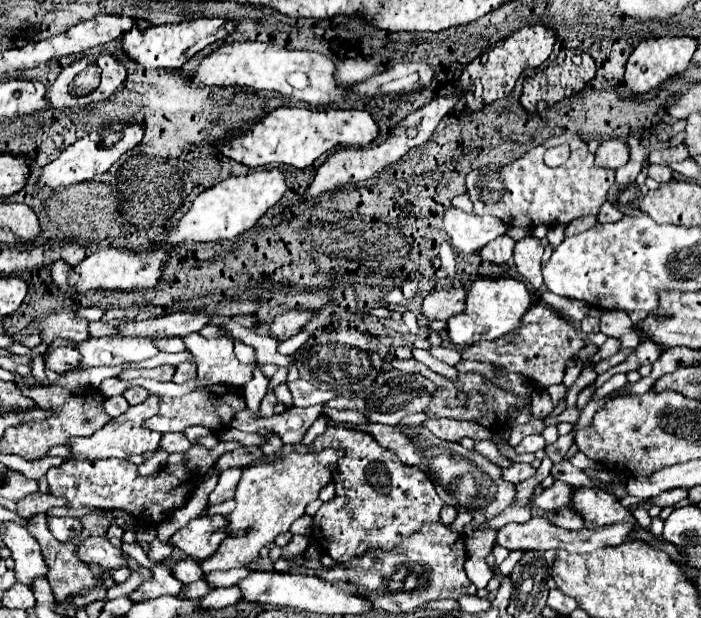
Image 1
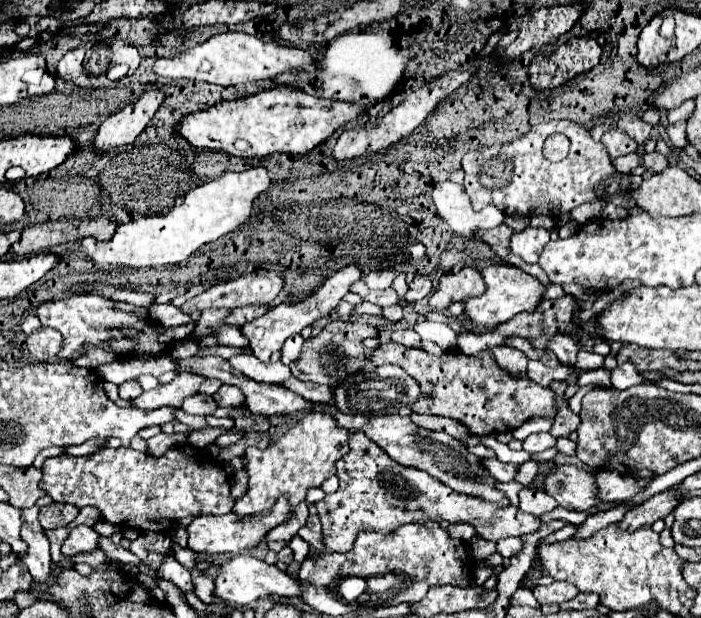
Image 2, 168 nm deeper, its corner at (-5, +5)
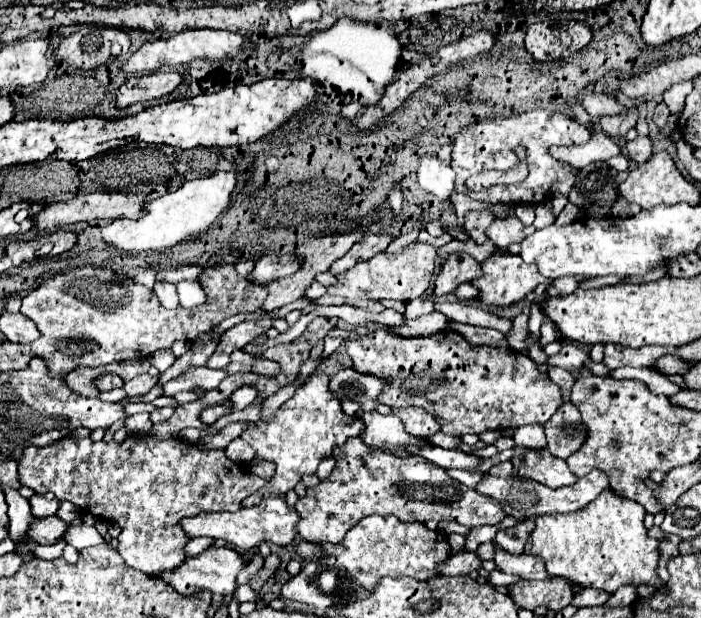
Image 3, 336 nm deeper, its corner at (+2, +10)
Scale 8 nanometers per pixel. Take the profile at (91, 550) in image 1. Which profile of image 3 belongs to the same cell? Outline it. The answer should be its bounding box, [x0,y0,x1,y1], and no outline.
[28,517,70,545]

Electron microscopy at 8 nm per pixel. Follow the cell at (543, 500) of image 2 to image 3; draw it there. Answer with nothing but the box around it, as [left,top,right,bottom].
[476,469,610,519]

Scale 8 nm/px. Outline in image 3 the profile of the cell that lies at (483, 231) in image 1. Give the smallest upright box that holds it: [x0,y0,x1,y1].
[418,155,456,203]

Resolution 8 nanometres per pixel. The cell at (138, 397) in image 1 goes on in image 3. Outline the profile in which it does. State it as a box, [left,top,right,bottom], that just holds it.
[96,375,124,391]

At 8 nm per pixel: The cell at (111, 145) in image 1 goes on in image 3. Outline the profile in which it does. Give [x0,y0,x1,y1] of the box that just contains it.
[116,73,182,109]

